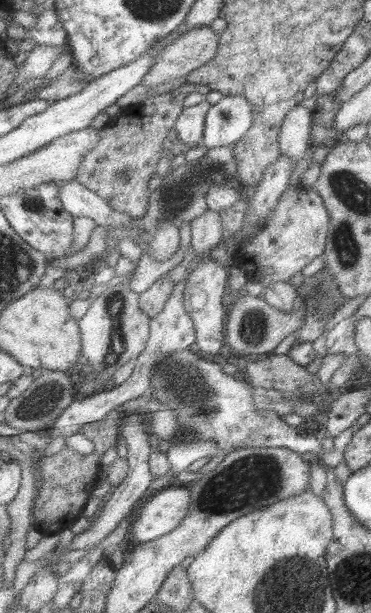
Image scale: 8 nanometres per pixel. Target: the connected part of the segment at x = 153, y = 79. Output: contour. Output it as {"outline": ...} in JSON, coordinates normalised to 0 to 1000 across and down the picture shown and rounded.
{"outline":[[[531,42],[531,46],[493,52],[434,82],[434,88],[423,91],[412,111],[399,114],[383,137],[412,142],[412,147],[418,147],[418,142],[450,137],[461,131],[507,127],[520,116],[569,101],[590,88],[593,72],[596,57],[569,42]]]}

